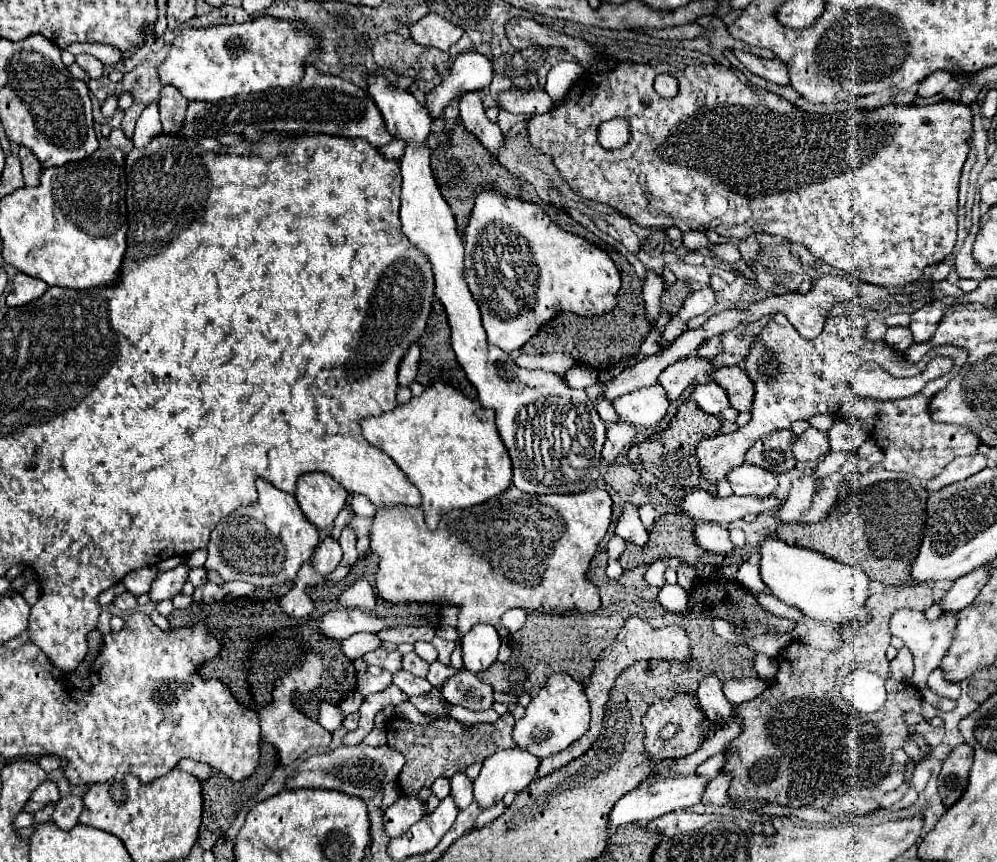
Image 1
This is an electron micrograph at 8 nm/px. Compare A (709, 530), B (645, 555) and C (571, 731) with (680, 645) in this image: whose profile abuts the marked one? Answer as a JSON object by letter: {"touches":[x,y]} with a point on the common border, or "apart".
{"A":"apart","B":"apart","C":{"touches":[584,734]}}

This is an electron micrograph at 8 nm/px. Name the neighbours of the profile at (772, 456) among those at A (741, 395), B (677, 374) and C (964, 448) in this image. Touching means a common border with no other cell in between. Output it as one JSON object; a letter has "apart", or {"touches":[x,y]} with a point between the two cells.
{"A":"apart","B":"apart","C":{"touches":[761,437]}}

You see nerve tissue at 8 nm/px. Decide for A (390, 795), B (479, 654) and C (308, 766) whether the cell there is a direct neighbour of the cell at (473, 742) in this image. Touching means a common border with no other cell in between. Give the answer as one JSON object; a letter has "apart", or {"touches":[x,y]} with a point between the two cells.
{"A":{"touches":[399,787]},"B":"apart","C":{"touches":[401,756]}}

